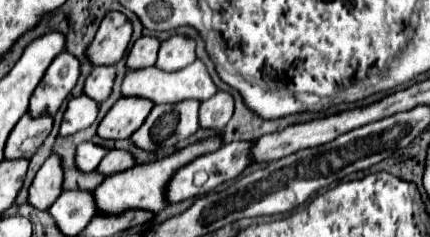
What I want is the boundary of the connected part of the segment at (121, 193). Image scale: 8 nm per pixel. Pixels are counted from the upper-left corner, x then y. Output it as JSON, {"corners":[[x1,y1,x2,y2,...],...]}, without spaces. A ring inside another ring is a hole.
{"corners":[[213,135,207,139,201,139,193,145,187,145,185,149,173,151,171,155,165,155,157,161,151,163,141,163,135,165,131,169,125,169,121,173,109,175,97,189,95,189,95,197,97,197,97,207,99,213,121,213,125,209,149,209,153,213,159,213,161,209,167,207,167,185,173,179,173,175,177,173,177,169,181,169,183,165,191,163,193,159,205,155,205,153,213,153,223,145,223,137,221,135]]}

